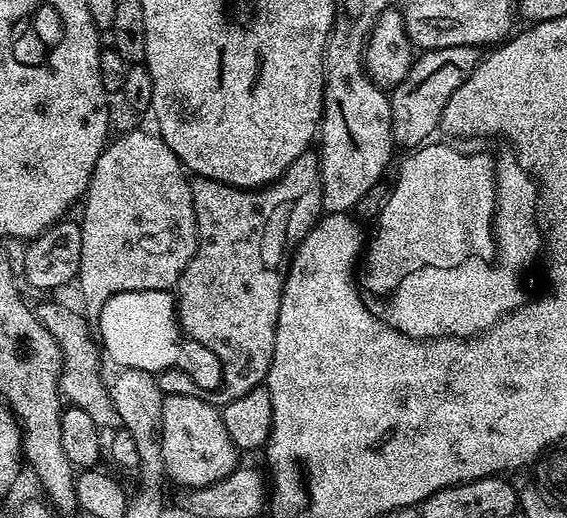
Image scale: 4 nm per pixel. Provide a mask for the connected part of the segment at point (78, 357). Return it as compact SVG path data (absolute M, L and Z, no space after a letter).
M45 301L35 309L39 323L51 331L51 335L61 348L61 396L69 405L79 407L91 419L95 419L98 429L113 431L120 426L119 411L115 411L115 403L111 403L107 377L101 374L103 353L99 348L98 338L94 330L73 309L65 305L56 305L53 301Z

